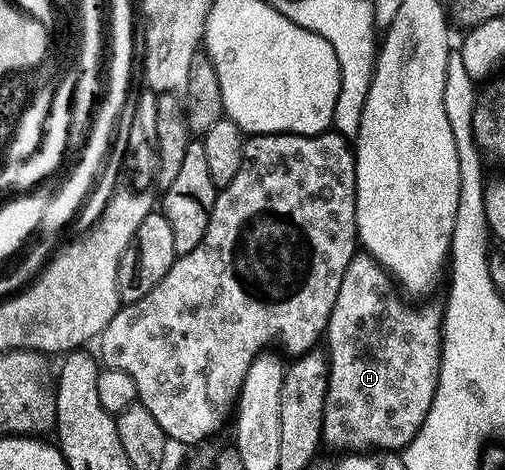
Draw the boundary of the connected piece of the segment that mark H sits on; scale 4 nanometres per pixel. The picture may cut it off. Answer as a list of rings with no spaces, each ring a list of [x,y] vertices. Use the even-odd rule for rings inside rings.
[[[365,252],[354,255],[344,272],[344,280],[340,280],[340,293],[336,295],[336,304],[332,308],[332,316],[326,325],[324,335],[324,353],[330,363],[328,388],[324,396],[324,420],[322,421],[323,443],[337,452],[401,452],[406,449],[416,436],[416,432],[424,424],[428,408],[434,399],[438,387],[438,370],[442,366],[442,315],[443,307],[438,306],[401,306],[396,295],[390,291],[391,279],[382,265]]]

